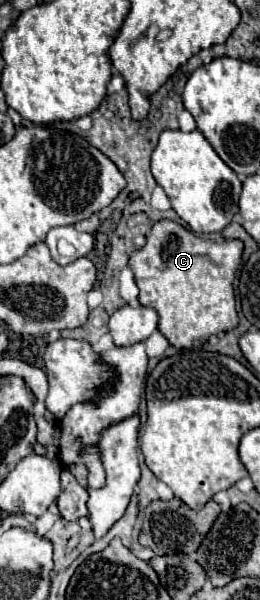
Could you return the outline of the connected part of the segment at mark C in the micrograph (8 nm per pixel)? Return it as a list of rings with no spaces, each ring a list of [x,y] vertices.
[[[160,220],[152,226],[146,244],[132,254],[128,266],[132,268],[136,284],[140,288],[140,296],[138,296],[140,304],[156,308],[160,316],[158,330],[168,338],[172,346],[192,348],[194,342],[198,340],[204,342],[218,332],[226,332],[238,326],[240,320],[236,314],[234,276],[242,262],[242,248],[244,244],[240,240],[224,240],[224,242],[206,240],[172,220]]]

